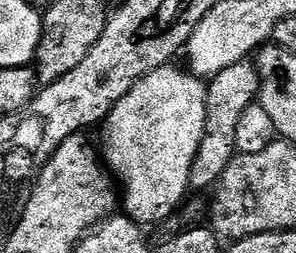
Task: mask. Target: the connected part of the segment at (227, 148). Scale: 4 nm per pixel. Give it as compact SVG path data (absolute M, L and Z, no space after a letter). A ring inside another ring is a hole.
M245 61L238 65L230 65L230 69L222 69L222 73L211 76L208 83L208 104L206 113L206 133L202 137L202 145L198 149L198 157L194 157L192 166L191 186L200 191L207 192L219 183L222 173L236 158L234 145L234 132L238 129L238 121L242 113L251 103L257 102L260 94L260 74L256 72L255 62ZM208 187L208 188L207 188Z

